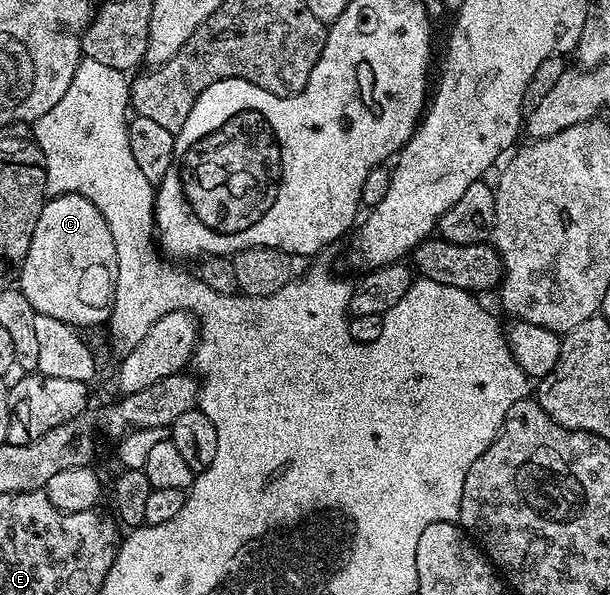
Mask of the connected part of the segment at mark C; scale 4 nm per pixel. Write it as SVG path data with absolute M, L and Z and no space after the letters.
M66 192L51 196L43 205L41 218L37 218L33 242L29 242L29 254L25 254L25 266L17 281L19 291L29 298L29 306L33 306L38 315L57 318L57 322L71 324L80 330L94 324L106 325L111 319L116 278L117 246L113 246L113 234L109 234L109 226L101 210L97 210L97 206L81 194Z

